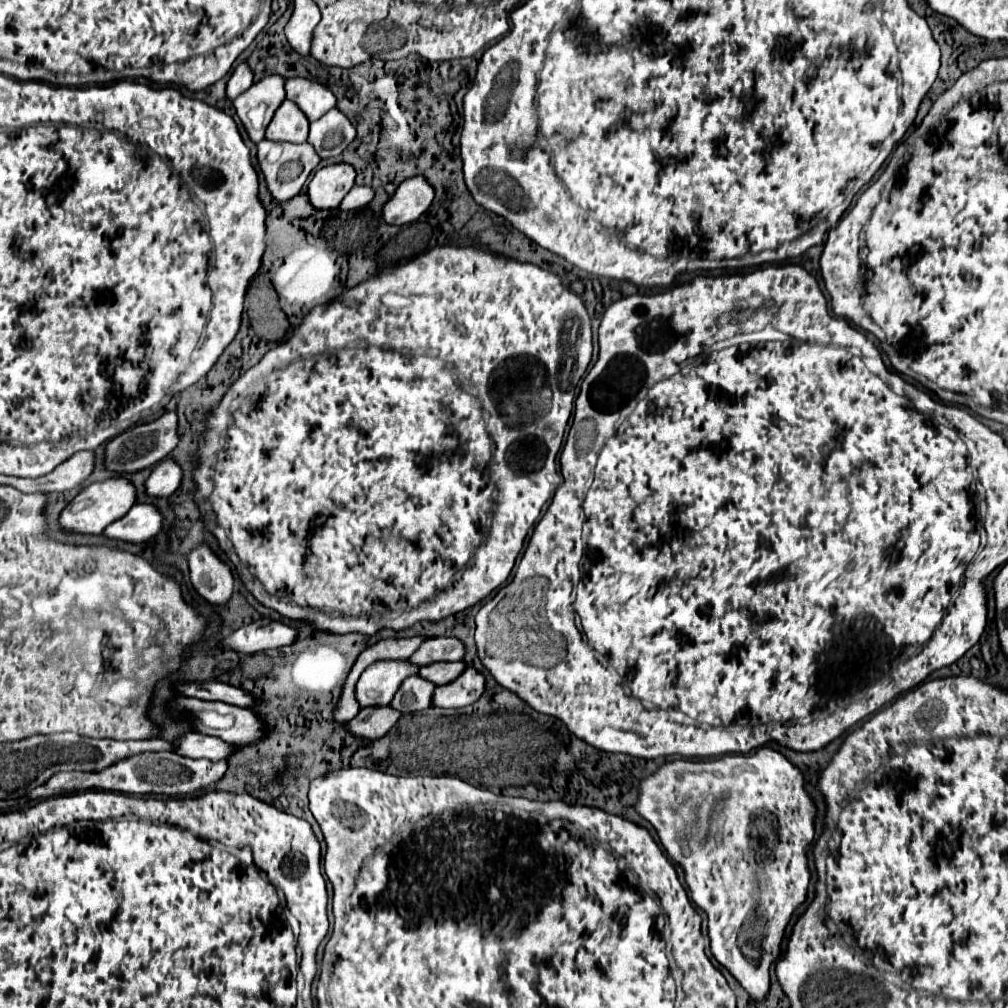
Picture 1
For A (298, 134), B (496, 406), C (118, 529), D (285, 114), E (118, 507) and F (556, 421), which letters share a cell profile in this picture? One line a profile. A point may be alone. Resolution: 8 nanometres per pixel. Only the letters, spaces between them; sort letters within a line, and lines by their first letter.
A D
B F
C
E

